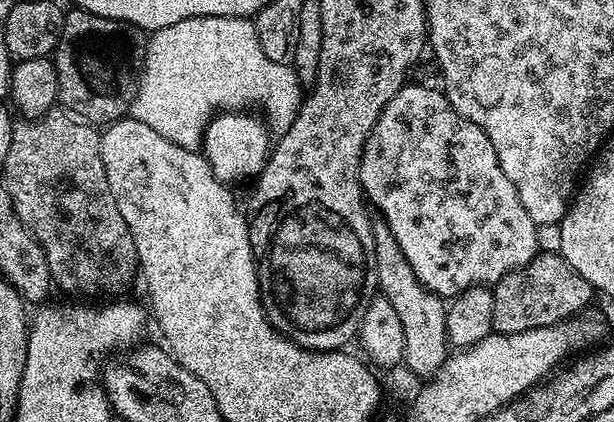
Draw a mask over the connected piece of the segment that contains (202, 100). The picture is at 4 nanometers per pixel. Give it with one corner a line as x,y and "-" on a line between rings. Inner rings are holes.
206,16
178,20
147,39
140,87
130,117
154,128
187,150
199,151
204,129
221,112
248,112
261,106
273,135
285,134
300,111
302,87
295,69
274,63
263,51
252,18

